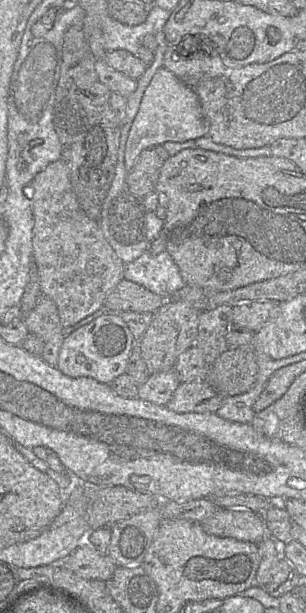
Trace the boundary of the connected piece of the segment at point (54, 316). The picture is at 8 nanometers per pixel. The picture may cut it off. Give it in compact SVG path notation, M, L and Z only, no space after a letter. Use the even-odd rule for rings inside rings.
M44 293L40 294L33 309L24 315L23 321L29 333L37 335L44 342L41 358L50 366L56 366L61 345L75 326L62 331L57 306Z

